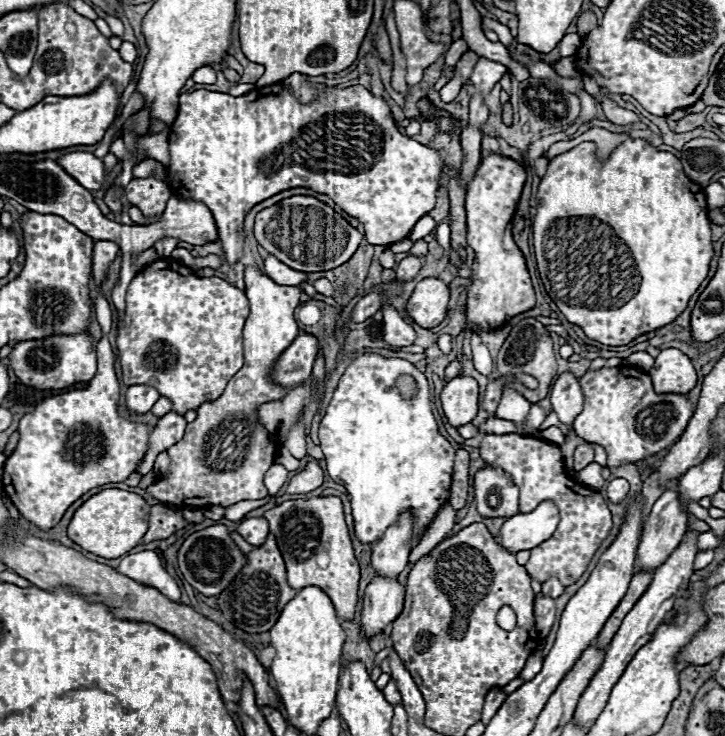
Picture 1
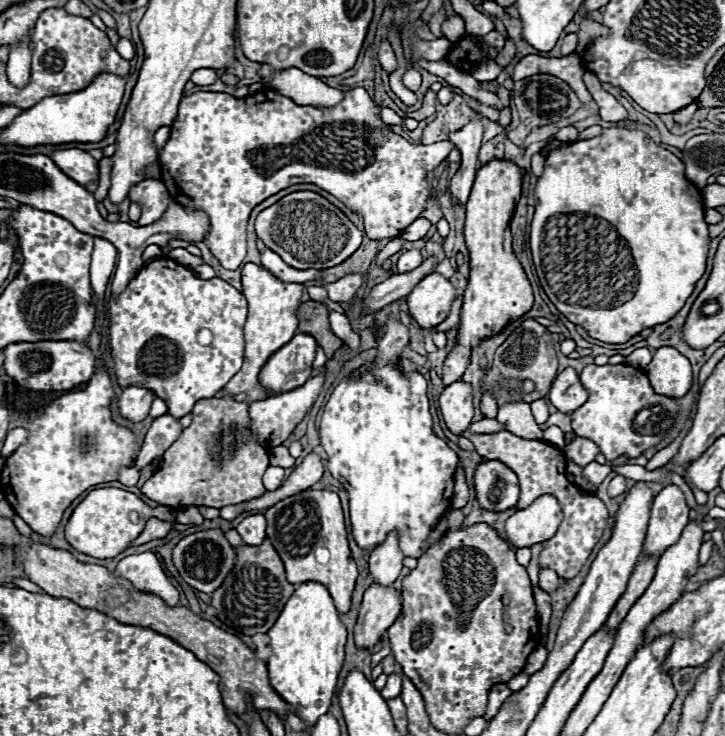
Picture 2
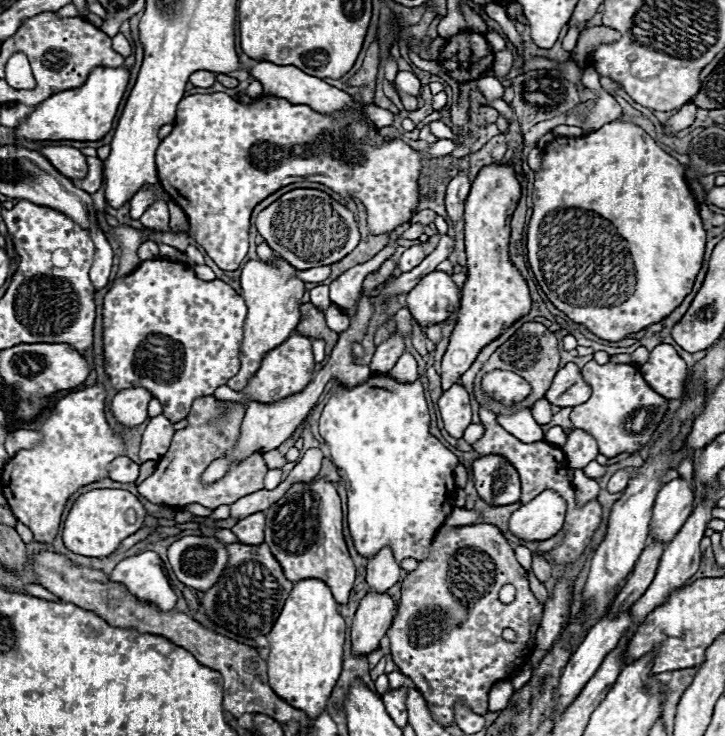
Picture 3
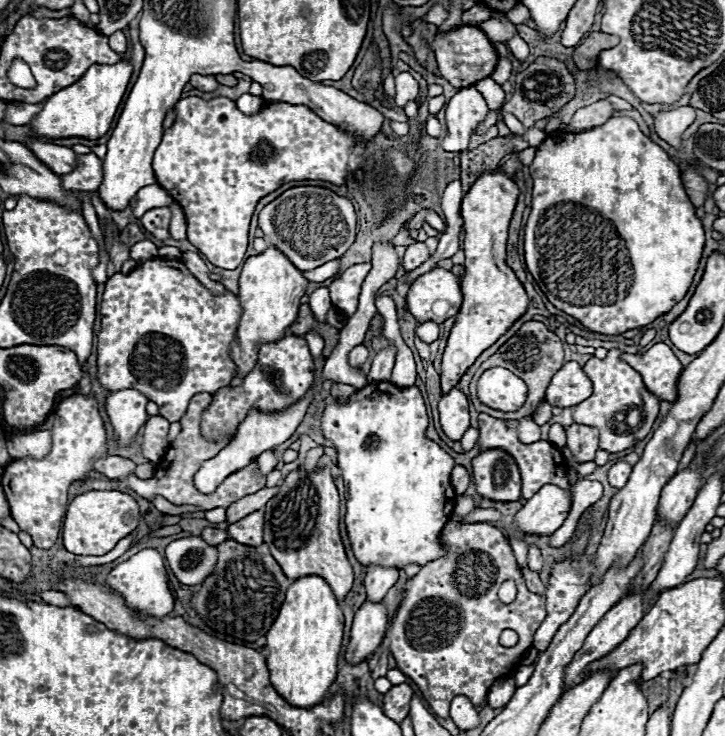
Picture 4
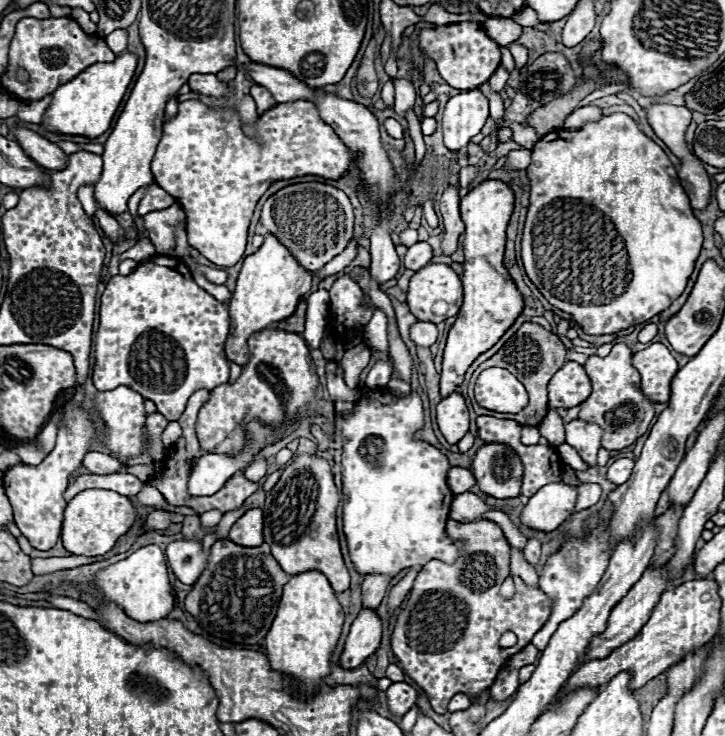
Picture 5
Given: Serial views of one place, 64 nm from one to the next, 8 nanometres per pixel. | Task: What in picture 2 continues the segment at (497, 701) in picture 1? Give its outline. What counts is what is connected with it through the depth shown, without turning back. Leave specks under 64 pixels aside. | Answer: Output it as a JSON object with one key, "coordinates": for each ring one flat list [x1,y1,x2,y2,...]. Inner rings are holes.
{"coordinates":[[494,684,494,688,490,690,490,696,488,696,488,708,486,708,484,718,486,720,494,718,510,694,512,694,512,690,506,684]]}

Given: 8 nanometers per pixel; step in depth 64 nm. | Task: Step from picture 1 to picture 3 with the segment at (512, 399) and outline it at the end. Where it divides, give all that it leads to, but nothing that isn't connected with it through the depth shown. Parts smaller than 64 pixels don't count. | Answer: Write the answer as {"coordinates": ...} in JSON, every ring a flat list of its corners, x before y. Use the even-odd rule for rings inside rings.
{"coordinates":[[520,410,512,416,498,416,498,422,502,428,506,428,510,434,514,434,522,442,538,442,544,436,540,424,536,424,530,410]]}

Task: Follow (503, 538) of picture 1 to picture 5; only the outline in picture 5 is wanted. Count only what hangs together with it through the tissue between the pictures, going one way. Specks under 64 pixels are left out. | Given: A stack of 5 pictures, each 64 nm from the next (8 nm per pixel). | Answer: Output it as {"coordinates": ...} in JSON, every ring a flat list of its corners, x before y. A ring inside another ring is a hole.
{"coordinates":[[552,482,542,486,524,506,522,524,552,532,556,530,572,512,578,498,578,486]]}

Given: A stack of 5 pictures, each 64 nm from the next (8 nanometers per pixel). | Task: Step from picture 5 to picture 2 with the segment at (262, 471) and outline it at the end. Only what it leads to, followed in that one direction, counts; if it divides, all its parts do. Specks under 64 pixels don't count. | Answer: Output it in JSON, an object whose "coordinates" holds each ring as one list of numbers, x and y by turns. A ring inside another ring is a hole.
{"coordinates":[[278,446,278,448,272,448,272,450,270,450,270,466,290,468,290,466,294,466,294,464,296,464,296,460,288,454,288,448]]}

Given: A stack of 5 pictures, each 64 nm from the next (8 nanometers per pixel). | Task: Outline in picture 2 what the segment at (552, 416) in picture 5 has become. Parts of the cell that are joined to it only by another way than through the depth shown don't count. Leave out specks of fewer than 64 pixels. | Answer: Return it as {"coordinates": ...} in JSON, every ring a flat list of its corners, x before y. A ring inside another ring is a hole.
{"coordinates":[[550,426,548,430,544,430,544,440,558,448,564,448,564,444,566,444,566,436,558,426]]}

